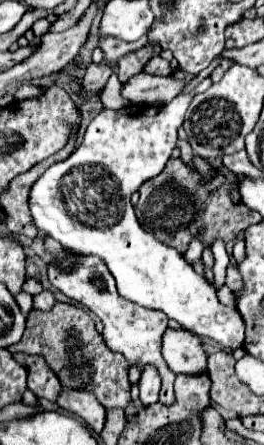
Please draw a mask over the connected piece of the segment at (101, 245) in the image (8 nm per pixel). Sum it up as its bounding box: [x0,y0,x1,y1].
[29,77,245,349]

